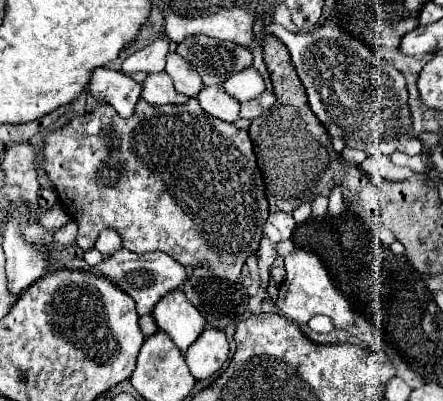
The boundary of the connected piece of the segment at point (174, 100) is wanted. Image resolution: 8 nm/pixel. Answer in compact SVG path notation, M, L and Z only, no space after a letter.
M165 72L147 76L147 80L141 84L141 88L143 88L141 96L143 96L149 104L153 104L153 106L183 104L183 102L189 100L187 96L179 94L179 92L173 88L173 82L171 82L171 78L169 78Z

